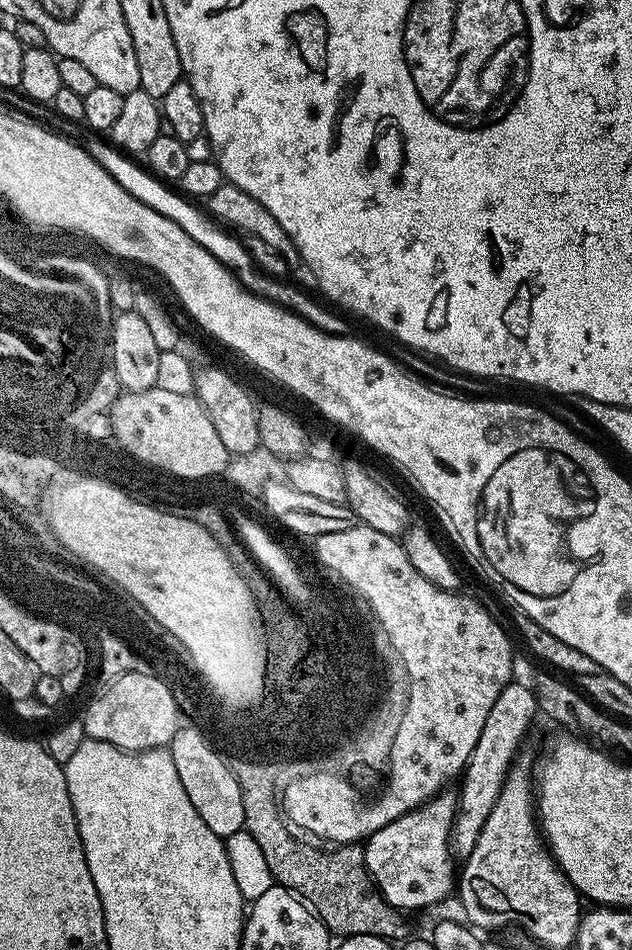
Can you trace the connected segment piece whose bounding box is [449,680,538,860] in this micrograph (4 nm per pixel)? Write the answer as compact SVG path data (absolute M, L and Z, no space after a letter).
M513 680L503 688L502 693L498 694L498 699L490 708L489 717L479 734L478 742L471 752L471 757L465 765L465 771L461 777L461 788L458 788L456 816L452 821L452 832L449 836L449 844L452 847L453 855L460 860L468 859L473 853L474 845L481 833L482 826L486 824L486 819L490 816L490 811L494 808L494 803L498 800L508 771L515 763L519 753L519 746L534 718L538 714L535 691L528 685L520 684L518 680Z

